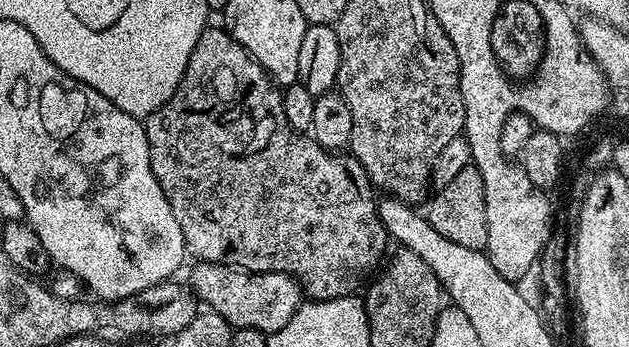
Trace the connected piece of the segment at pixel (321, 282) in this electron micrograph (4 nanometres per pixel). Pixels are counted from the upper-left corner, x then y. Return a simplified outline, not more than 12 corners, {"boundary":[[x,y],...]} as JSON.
{"boundary":[[206,25],[143,122],[186,251],[314,302],[382,265],[356,158]]}

